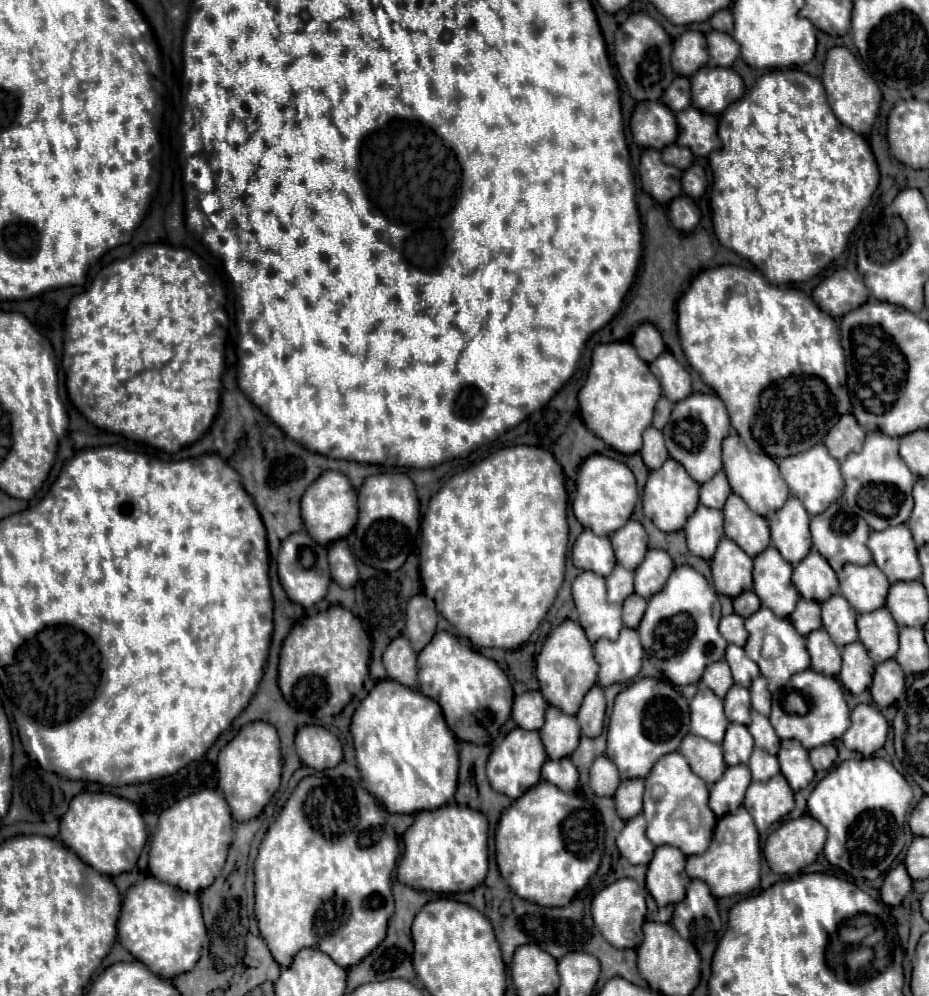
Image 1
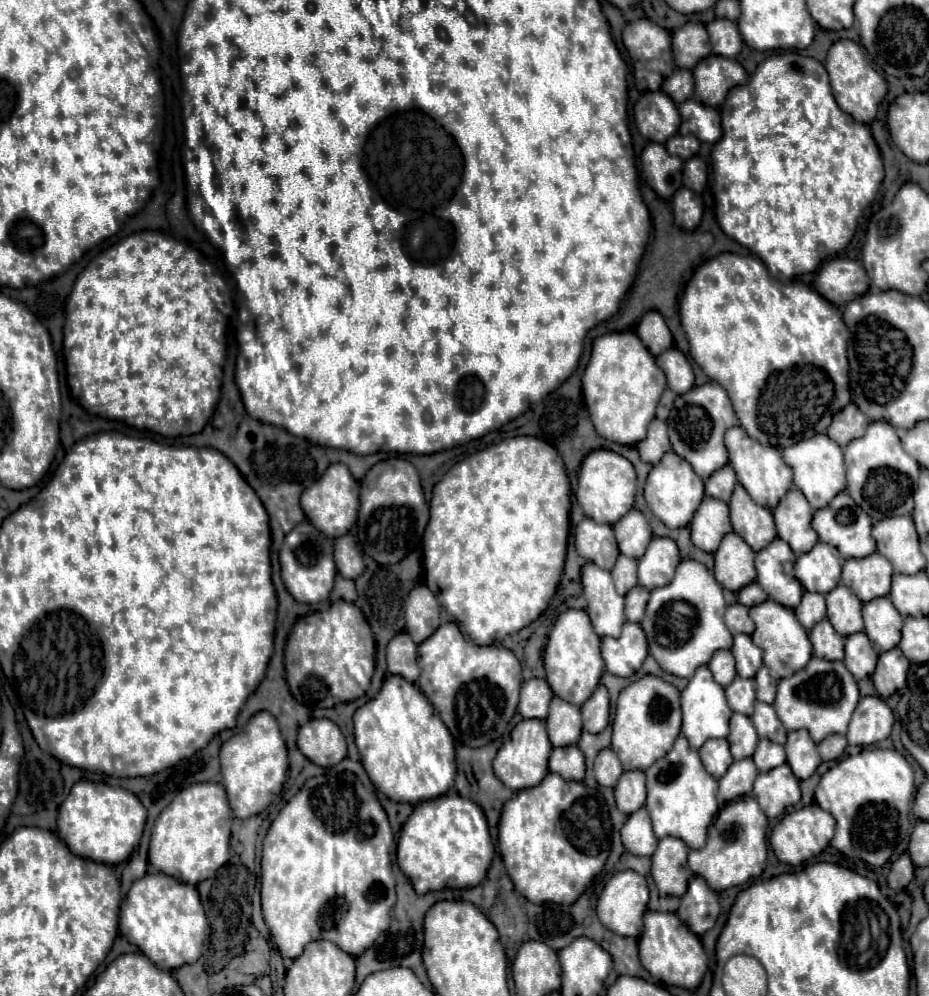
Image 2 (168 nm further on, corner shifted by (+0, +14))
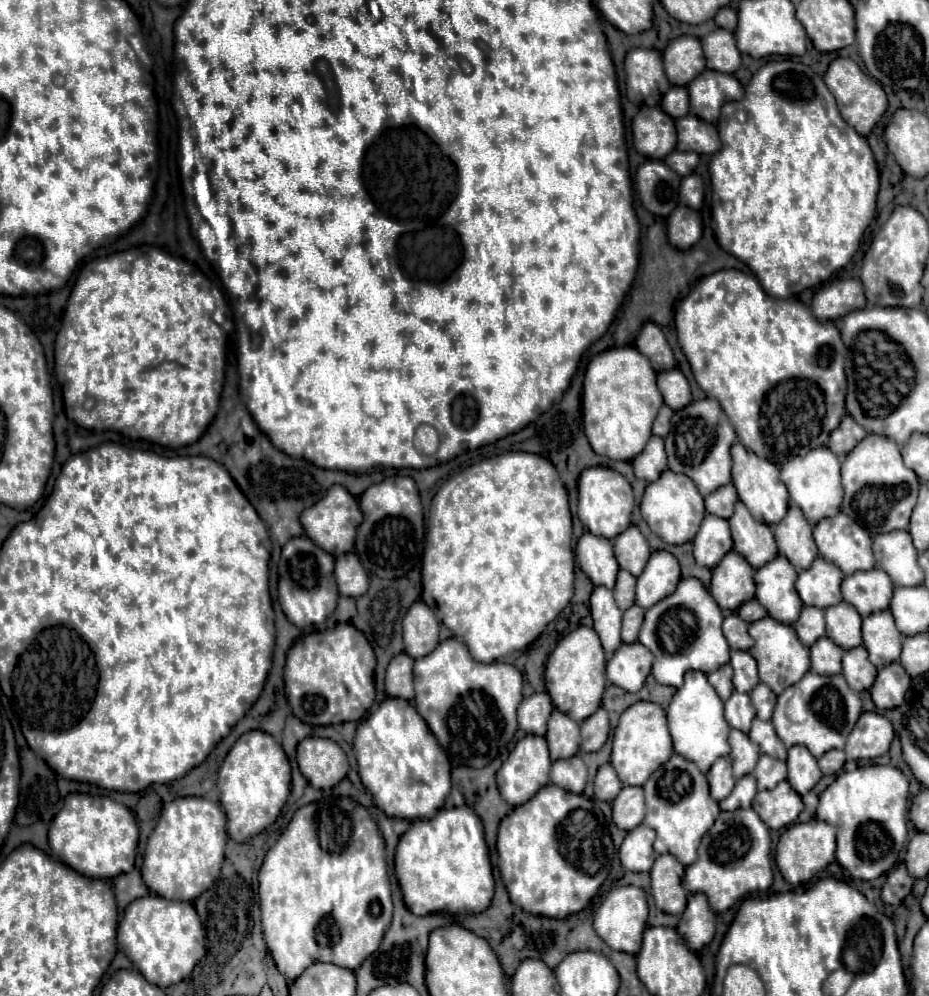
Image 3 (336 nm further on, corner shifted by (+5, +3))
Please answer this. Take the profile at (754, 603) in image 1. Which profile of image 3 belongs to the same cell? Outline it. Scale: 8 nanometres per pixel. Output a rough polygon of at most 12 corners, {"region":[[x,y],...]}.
{"region":[[749,600],[737,610],[747,624],[767,616],[757,600]]}

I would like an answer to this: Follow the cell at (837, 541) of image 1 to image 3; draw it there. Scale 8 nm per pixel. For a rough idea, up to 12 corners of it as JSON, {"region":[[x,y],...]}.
{"region":[[847,514],[813,530],[843,574],[875,568],[871,538]]}

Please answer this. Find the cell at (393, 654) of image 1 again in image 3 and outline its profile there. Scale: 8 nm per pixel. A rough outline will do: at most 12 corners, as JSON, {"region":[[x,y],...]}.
{"region":[[397,654],[385,674],[389,696],[413,700],[413,660]]}

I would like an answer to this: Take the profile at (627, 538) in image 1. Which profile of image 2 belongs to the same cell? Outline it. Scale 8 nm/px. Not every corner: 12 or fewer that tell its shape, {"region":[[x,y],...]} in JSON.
{"region":[[638,509],[616,525],[620,553],[640,559],[652,539]]}

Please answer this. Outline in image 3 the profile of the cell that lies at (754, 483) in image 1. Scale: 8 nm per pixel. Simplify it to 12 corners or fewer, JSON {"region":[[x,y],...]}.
{"region":[[733,444],[739,500],[769,526],[783,520],[789,492],[773,462]]}

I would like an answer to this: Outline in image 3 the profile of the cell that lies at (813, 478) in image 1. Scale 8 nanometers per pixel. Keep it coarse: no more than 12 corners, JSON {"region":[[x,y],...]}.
{"region":[[829,448],[781,468],[791,500],[815,526],[843,502],[841,466]]}

